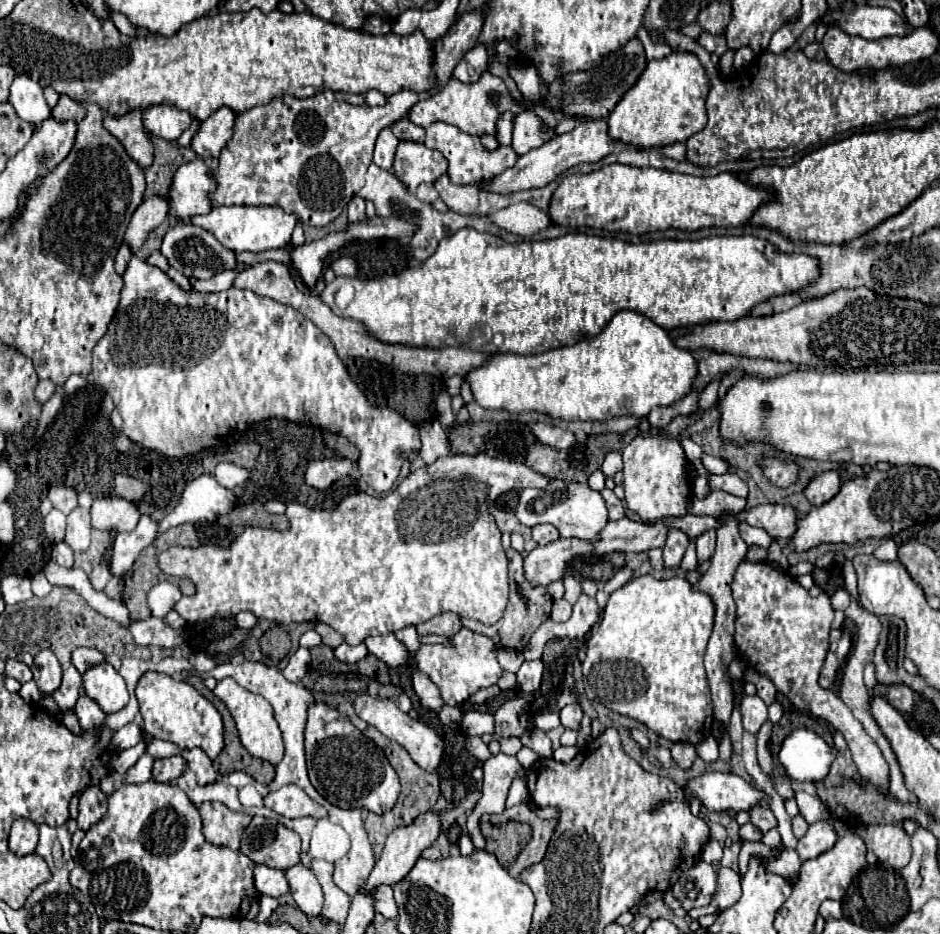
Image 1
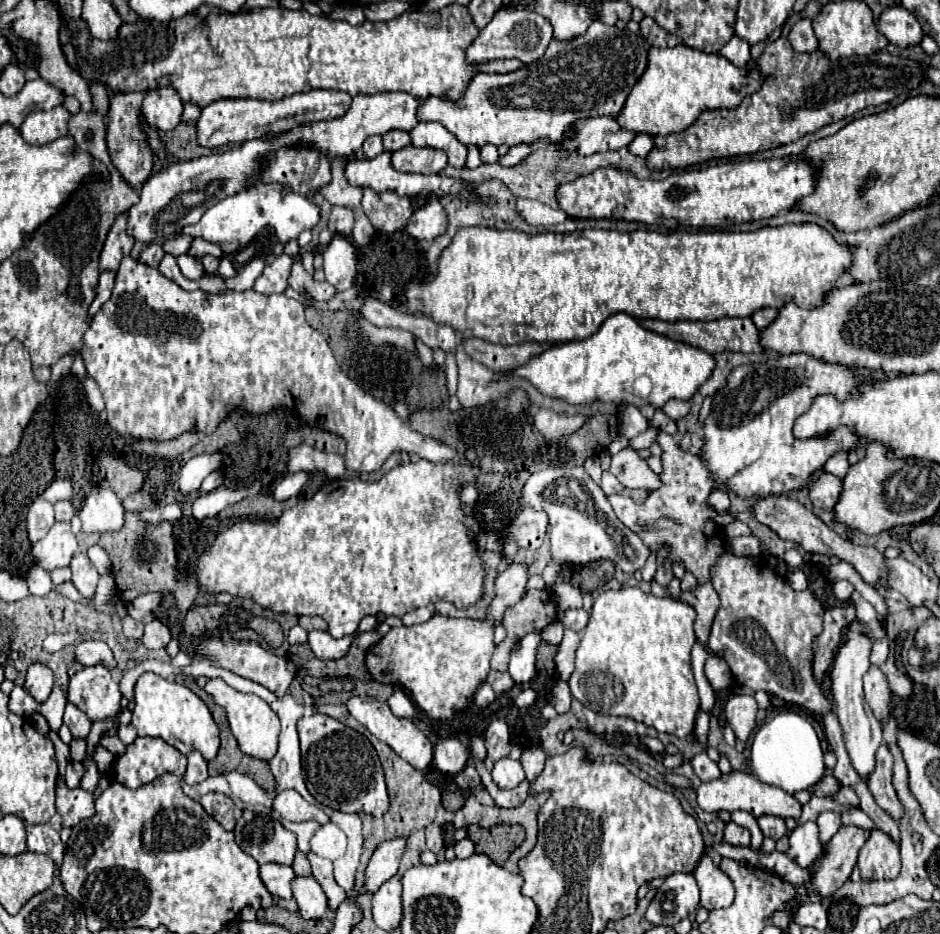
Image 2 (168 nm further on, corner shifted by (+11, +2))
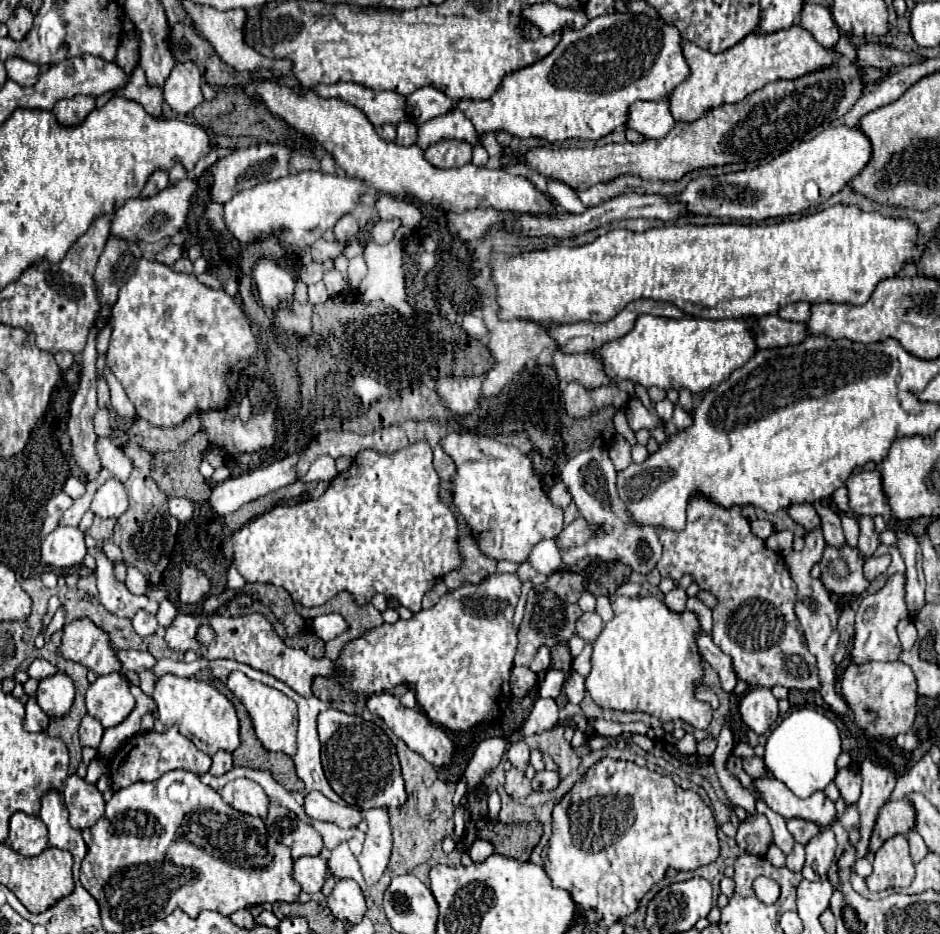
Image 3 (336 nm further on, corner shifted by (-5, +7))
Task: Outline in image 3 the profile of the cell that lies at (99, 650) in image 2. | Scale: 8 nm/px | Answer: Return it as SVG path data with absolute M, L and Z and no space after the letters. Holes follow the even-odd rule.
M118 650L118 658L124 666L124 670L152 670L156 666L156 658L150 652L136 652L136 650Z

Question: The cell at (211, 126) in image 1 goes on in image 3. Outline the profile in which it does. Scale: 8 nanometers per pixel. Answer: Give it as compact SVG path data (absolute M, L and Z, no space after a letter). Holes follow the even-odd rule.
M336 82L336 84L318 84L316 94L322 98L342 98L344 102L360 108L374 126L380 124L400 124L412 122L410 114L406 112L406 96L396 92L376 92L356 82Z

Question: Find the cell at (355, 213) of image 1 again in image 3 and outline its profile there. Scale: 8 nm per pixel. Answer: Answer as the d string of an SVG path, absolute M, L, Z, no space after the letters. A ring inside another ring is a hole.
M352 214L342 216L334 226L334 234L336 234L338 242L348 242L350 238L356 236L356 232L358 232L358 222L354 220Z

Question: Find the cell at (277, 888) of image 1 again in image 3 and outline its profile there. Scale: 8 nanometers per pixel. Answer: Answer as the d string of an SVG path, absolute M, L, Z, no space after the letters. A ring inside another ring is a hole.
M302 856L294 860L294 880L302 884L308 894L320 892L328 878L328 860L320 856Z

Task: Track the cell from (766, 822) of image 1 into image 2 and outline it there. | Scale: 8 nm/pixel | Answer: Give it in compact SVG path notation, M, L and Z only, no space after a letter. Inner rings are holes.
M762 815L762 817L756 819L756 821L758 821L758 827L762 829L762 833L764 833L766 837L774 839L774 841L778 841L778 839L784 837L784 835L788 835L786 825L784 825L784 819L780 819L780 817L774 817L774 815Z

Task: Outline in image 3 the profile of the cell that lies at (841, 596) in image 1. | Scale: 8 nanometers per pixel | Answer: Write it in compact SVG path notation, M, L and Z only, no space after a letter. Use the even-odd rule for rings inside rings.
M884 554L884 556L870 556L868 560L866 560L866 564L864 564L864 576L868 578L868 580L872 580L872 578L876 578L878 574L882 574L888 566L890 566L890 554Z

